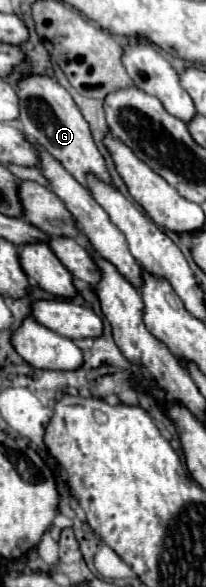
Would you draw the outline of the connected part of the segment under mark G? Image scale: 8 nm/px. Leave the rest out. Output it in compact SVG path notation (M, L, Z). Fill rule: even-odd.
M28 77L20 85L20 127L28 133L32 141L36 141L42 149L46 149L56 161L62 163L62 167L82 185L88 189L86 177L94 175L102 179L104 183L112 185L110 171L106 167L106 161L102 153L98 151L94 137L90 133L88 121L82 117L80 109L72 101L70 93L50 77Z

